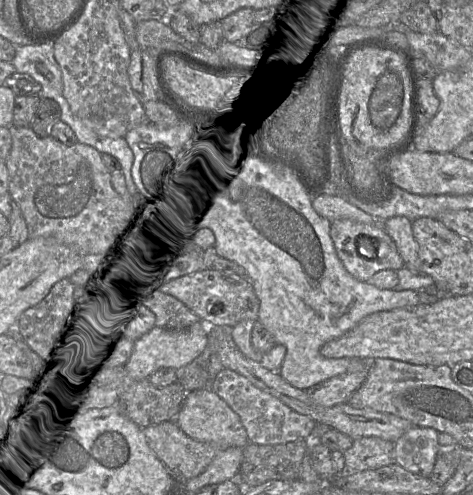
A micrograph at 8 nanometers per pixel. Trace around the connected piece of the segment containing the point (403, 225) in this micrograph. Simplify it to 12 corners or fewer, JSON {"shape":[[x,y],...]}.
{"shape":[[404,216],[381,222],[405,266],[421,273],[412,221]]}

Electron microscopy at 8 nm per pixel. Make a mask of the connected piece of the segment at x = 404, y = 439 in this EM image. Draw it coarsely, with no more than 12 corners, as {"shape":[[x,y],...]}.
{"shape":[[412,425],[394,443],[395,463],[429,477],[440,454],[434,428]]}

